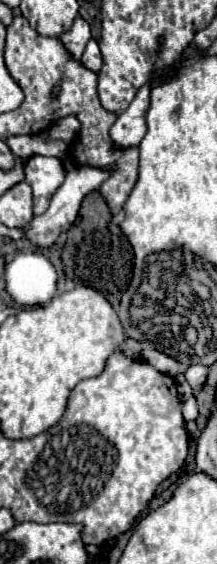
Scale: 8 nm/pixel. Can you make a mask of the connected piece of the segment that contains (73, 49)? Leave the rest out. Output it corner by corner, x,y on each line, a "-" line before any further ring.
78,17
74,21
74,25
60,35
60,41
64,43
64,47
72,55
72,59
80,61
82,51
84,51
86,43
90,41
90,27
88,27
88,23
82,17

